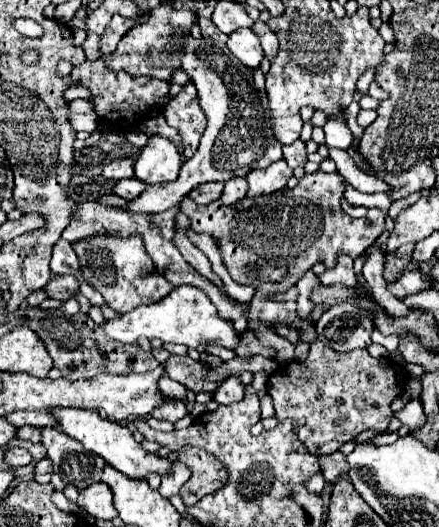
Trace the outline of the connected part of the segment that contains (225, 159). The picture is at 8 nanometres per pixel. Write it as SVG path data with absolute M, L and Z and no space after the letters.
M191 35L183 37L183 49L185 55L181 59L183 63L183 71L187 75L191 75L197 91L199 91L199 99L201 99L201 107L207 115L207 129L201 137L201 145L195 151L195 155L183 163L181 173L177 177L177 181L173 183L163 183L163 185L151 185L147 187L147 191L143 191L143 195L135 197L133 201L129 201L123 209L131 211L131 213L161 213L173 205L179 205L181 199L185 195L189 195L189 191L201 183L207 181L229 181L233 177L245 177L249 171L253 169L263 169L267 165L271 165L273 161L279 161L283 157L281 153L281 143L275 139L273 129L271 129L271 115L269 115L269 107L267 107L267 95L261 95L255 89L253 83L253 73L249 67L243 67L243 63L239 63L239 59L235 59L235 55L231 55L231 51L227 49L225 43L221 41L213 41L209 37L203 37L203 53L201 53L201 39L193 39Z

